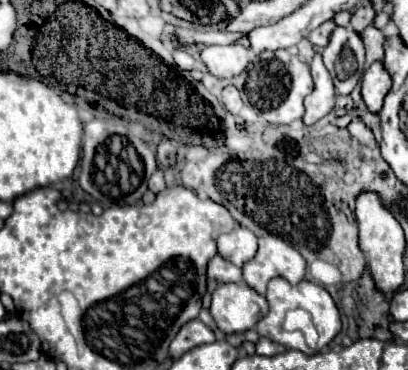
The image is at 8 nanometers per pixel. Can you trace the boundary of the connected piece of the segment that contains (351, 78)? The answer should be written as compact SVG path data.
M336 27L328 47L322 51L324 65L330 69L336 93L348 95L364 73L364 43L352 27Z

